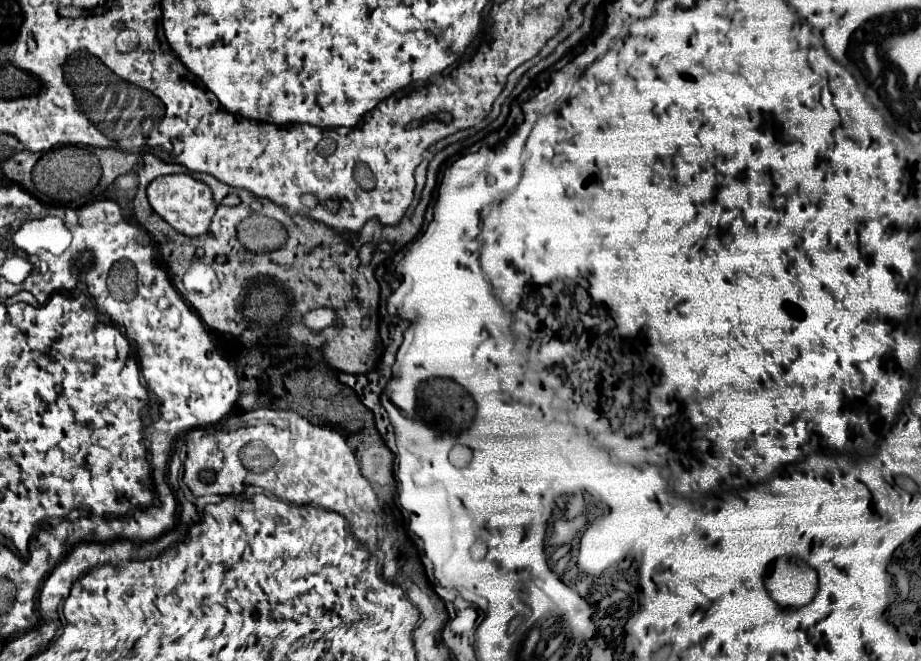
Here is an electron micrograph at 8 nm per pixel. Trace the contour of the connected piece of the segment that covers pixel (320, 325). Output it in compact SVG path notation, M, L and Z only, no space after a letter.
M319 306L315 310L309 310L301 322L309 328L309 330L323 330L327 326L331 326L335 322L335 310L329 306Z

